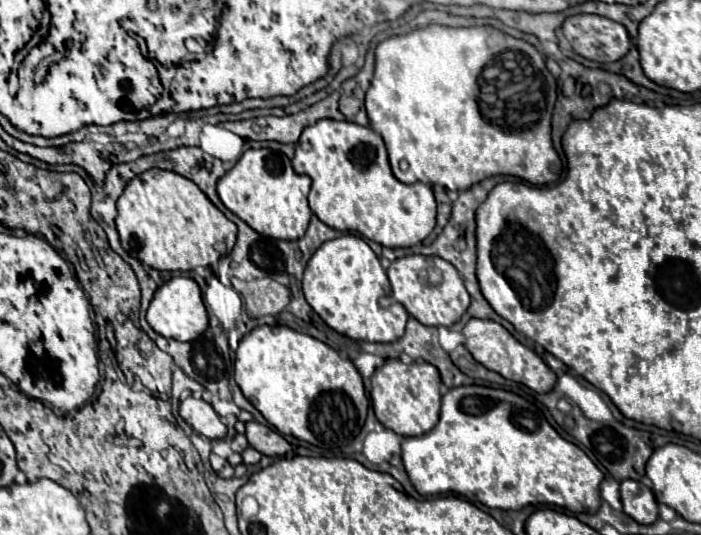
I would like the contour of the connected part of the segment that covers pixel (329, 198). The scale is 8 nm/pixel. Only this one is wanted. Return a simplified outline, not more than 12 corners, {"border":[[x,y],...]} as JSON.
{"border":[[318,120],[292,166],[330,228],[388,248],[436,224],[370,126]]}

